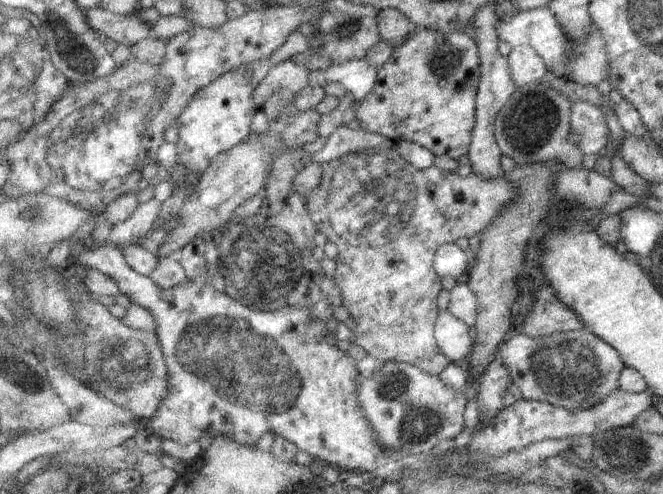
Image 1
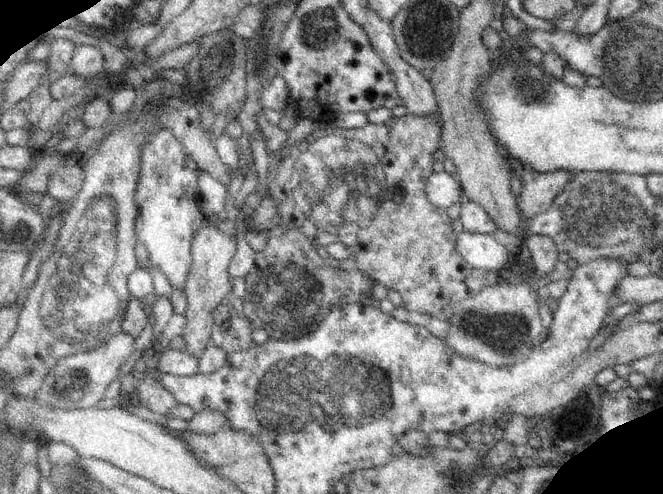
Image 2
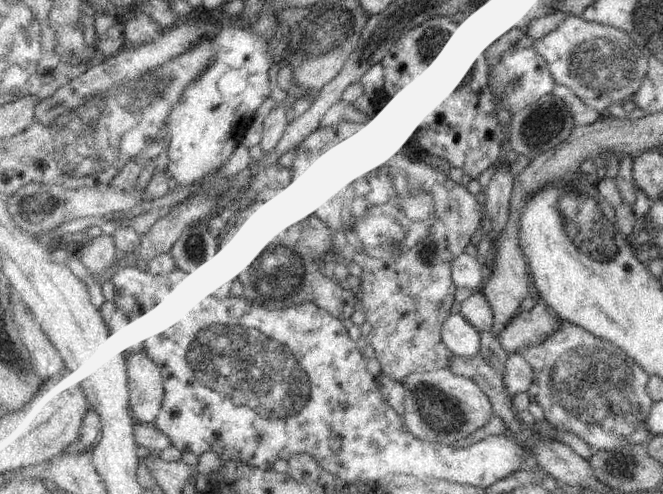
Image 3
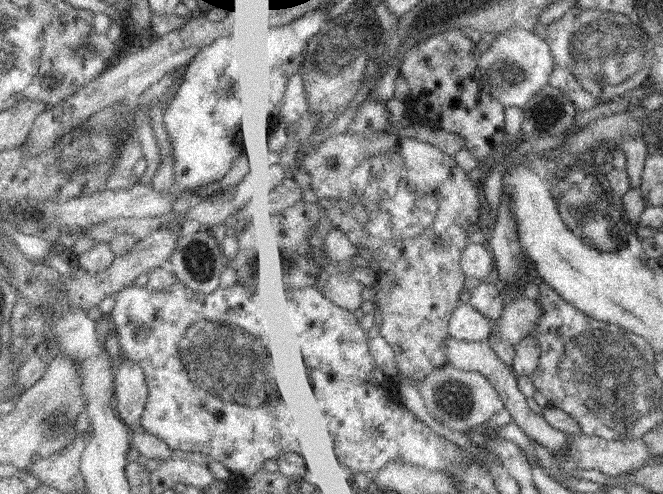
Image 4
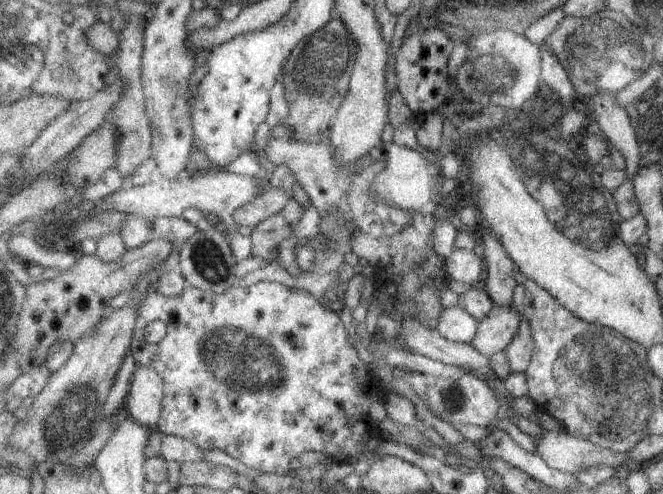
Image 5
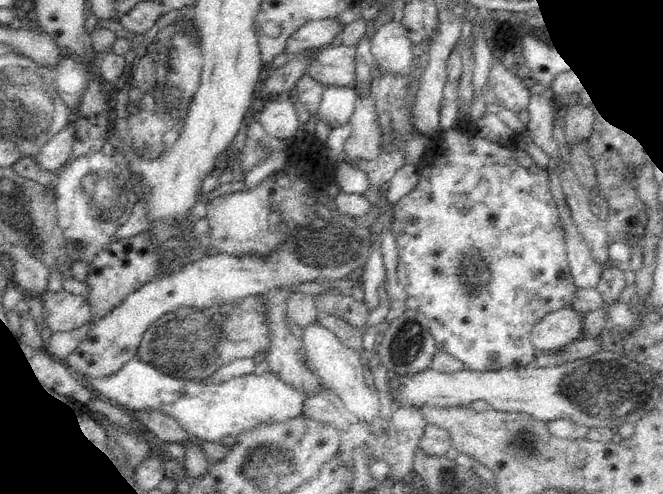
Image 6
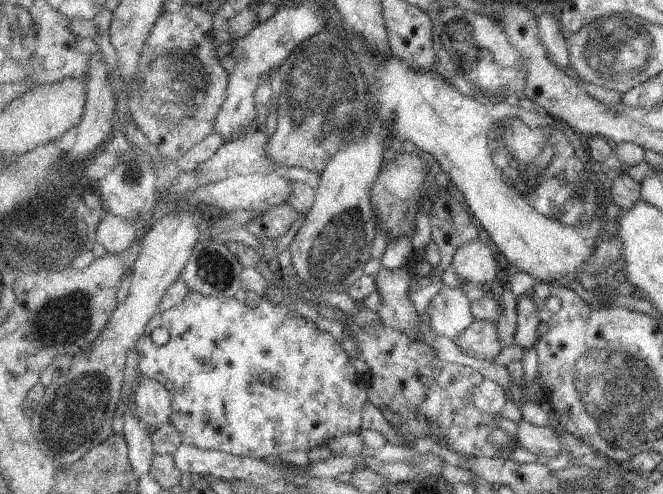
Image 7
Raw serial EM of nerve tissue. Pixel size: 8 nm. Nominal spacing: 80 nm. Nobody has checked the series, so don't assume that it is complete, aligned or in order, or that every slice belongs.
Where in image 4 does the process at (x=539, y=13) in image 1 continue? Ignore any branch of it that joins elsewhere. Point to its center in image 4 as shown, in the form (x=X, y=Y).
(x=611, y=55)

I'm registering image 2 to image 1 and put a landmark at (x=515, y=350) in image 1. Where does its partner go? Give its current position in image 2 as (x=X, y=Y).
(x=541, y=229)

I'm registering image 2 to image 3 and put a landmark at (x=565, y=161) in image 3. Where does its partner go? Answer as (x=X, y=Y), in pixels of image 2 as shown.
(x=470, y=44)

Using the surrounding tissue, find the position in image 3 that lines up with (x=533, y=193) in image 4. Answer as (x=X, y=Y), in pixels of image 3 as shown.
(x=528, y=202)

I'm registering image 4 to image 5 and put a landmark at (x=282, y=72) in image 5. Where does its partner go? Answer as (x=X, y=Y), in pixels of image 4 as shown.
(x=296, y=69)

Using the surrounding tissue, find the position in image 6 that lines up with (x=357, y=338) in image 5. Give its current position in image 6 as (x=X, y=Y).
(x=398, y=180)

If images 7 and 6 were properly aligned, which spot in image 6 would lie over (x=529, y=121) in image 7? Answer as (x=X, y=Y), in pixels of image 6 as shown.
(x=124, y=138)

